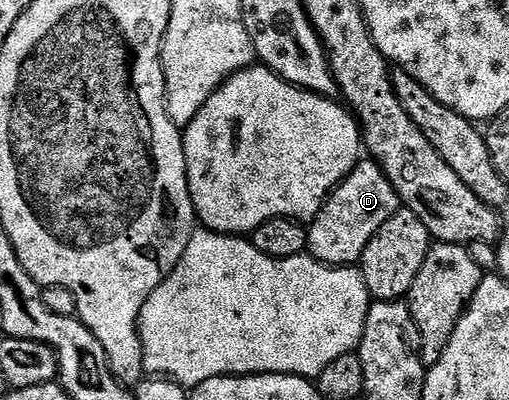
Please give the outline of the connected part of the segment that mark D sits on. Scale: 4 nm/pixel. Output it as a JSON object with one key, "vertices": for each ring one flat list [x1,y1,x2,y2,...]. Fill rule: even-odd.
{"vertices":[[362,160,333,189,327,201,321,205,321,211,308,223,308,253,317,262,328,267,353,266,360,263,367,244,371,244,371,236,375,236,375,232,379,232,379,228,383,228,383,224,387,224,387,220,391,220,391,216,397,209,399,209,397,193,391,182,387,180,387,176,382,172,381,167,372,160]]}

